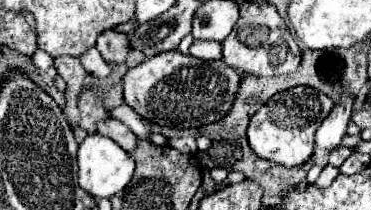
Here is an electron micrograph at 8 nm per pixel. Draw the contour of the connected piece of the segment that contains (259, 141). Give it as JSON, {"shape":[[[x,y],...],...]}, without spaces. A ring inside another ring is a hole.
{"shape":[[[295,86],[287,92],[279,92],[265,106],[261,106],[249,122],[247,140],[255,156],[265,158],[269,162],[277,162],[281,166],[299,166],[313,154],[313,134],[319,124],[329,116],[333,110],[333,100],[309,86]]]}

